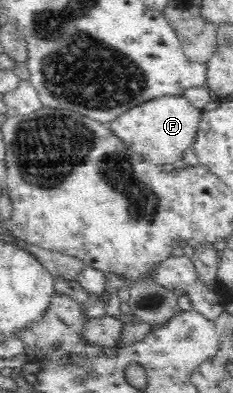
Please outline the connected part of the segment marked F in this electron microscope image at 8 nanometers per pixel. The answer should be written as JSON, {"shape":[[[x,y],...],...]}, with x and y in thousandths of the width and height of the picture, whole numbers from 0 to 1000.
{"shape":[[[704,244],[609,262],[541,282],[489,308],[476,326],[549,382],[575,382],[618,410],[674,422],[755,415],[785,405],[785,389],[828,374],[867,280],[828,272],[794,249]]]}

